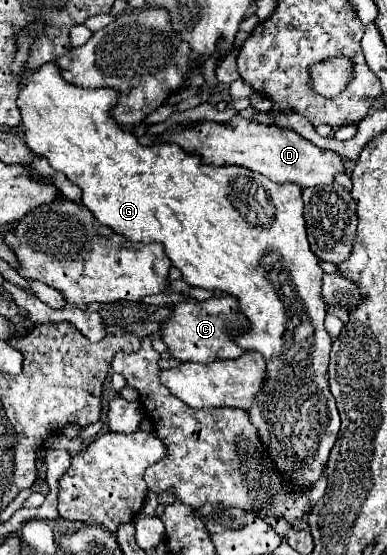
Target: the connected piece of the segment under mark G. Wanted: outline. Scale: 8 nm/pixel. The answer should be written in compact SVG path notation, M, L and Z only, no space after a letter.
M44 64L38 72L30 72L30 74L22 74L24 86L22 92L18 96L18 106L22 112L22 124L24 124L24 134L26 134L26 144L30 146L32 152L46 156L50 166L58 172L64 172L66 178L70 182L74 182L80 190L82 190L82 204L96 216L96 220L100 220L100 224L114 228L114 232L122 234L126 240L132 242L158 242L164 246L166 256L170 258L172 266L178 268L182 272L182 280L194 288L204 288L204 290L214 290L214 292L226 292L230 296L234 296L238 300L238 310L246 316L246 320L250 322L250 330L240 330L234 336L236 344L242 350L254 350L260 352L266 358L266 382L262 388L262 394L256 394L254 398L254 406L250 406L248 416L250 422L256 426L258 430L258 438L262 438L262 444L266 446L266 454L272 458L274 462L274 470L282 472L282 478L288 480L290 490L294 492L304 492L308 488L312 488L312 484L322 476L324 466L328 462L328 454L336 442L338 430L340 430L340 416L336 410L336 402L334 396L330 394L328 388L328 360L330 360L330 348L332 348L332 340L324 328L324 300L322 300L322 268L318 266L318 258L312 254L310 244L306 240L306 222L302 216L302 188L296 184L274 184L272 180L254 174L246 168L240 166L204 166L202 160L198 156L186 154L178 144L156 144L156 146L140 146L136 136L130 132L124 132L110 116L110 108L116 104L118 100L118 92L110 90L110 88L96 88L96 90L84 90L80 86L72 86L68 84L60 74L58 68L54 64Z

